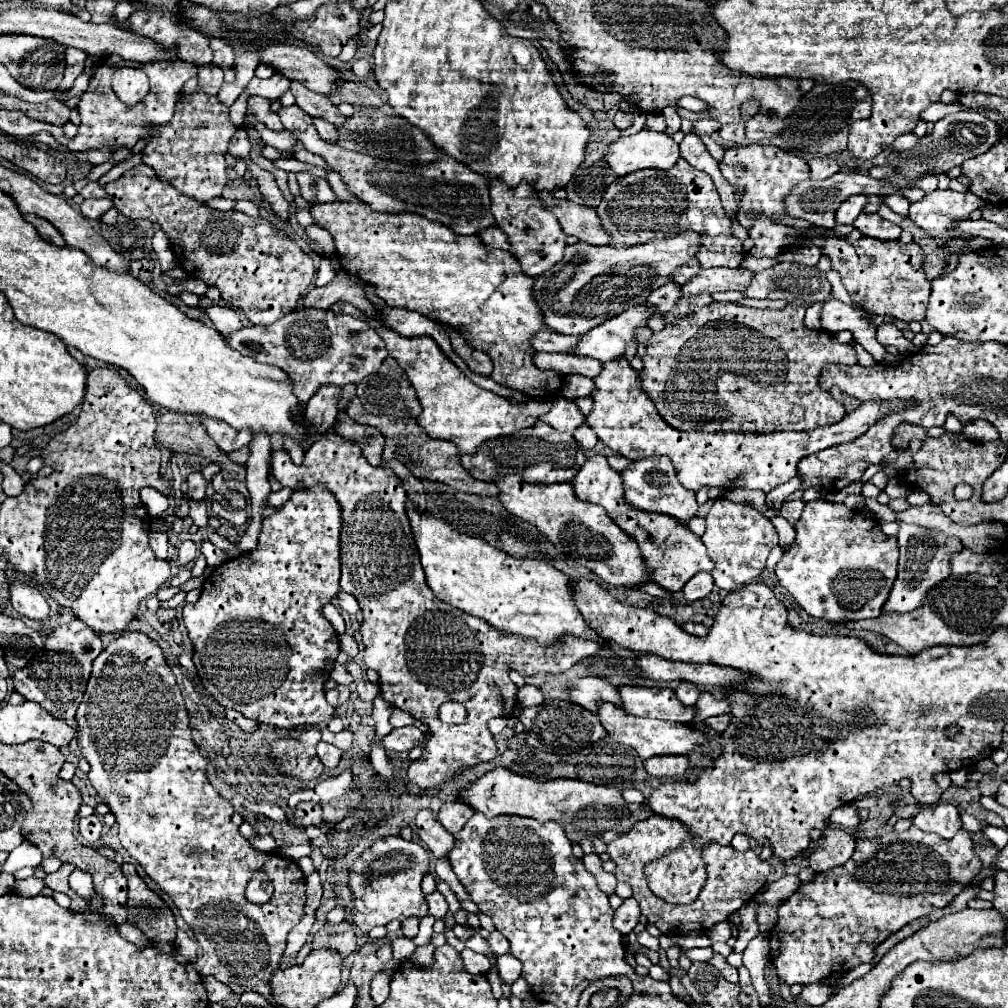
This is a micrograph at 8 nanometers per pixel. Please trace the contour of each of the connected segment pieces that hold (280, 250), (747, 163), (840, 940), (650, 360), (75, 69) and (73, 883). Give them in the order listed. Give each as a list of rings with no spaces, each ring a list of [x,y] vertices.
[[[138,164],[132,170],[124,172],[116,182],[106,184],[106,192],[114,200],[114,206],[128,218],[146,218],[150,222],[158,222],[160,228],[170,238],[172,250],[180,268],[190,276],[206,282],[208,286],[216,286],[222,292],[222,298],[240,310],[244,310],[246,318],[256,326],[266,326],[278,320],[280,312],[292,312],[302,294],[306,294],[314,280],[314,264],[312,258],[292,240],[284,230],[276,228],[272,222],[264,218],[250,218],[244,212],[220,212],[206,204],[200,204],[188,196],[178,194],[168,182],[160,182],[154,170],[146,164]]]
[[[750,144],[750,146],[734,146],[726,148],[724,156],[720,160],[720,172],[730,182],[732,188],[742,190],[740,198],[740,212],[746,214],[752,220],[752,226],[748,228],[748,234],[754,242],[754,246],[748,250],[754,258],[778,258],[784,252],[790,252],[792,248],[804,244],[804,236],[808,230],[798,230],[794,226],[786,226],[778,222],[778,216],[786,216],[784,210],[784,198],[802,180],[810,178],[810,170],[804,158],[776,148],[776,146],[762,146],[762,144]]]
[[[910,828],[904,834],[886,834],[880,840],[858,838],[854,854],[842,866],[820,872],[814,882],[802,884],[778,908],[776,932],[770,932],[772,964],[786,984],[812,984],[836,970],[850,970],[858,964],[872,962],[876,948],[904,924],[946,908],[970,882],[980,874],[982,864],[972,850],[970,834],[960,830],[954,838],[944,840],[938,834],[928,834]]]
[[[712,302],[704,308],[694,310],[686,318],[680,318],[676,324],[664,326],[662,332],[654,332],[650,338],[650,344],[646,346],[646,356],[642,358],[644,362],[644,374],[640,376],[644,390],[648,396],[654,400],[660,416],[670,424],[676,426],[678,430],[728,430],[728,432],[776,432],[776,430],[814,430],[818,426],[826,424],[836,424],[844,418],[844,406],[836,402],[828,390],[820,388],[820,370],[828,364],[856,364],[856,354],[850,344],[840,344],[836,342],[834,334],[828,334],[826,330],[810,330],[804,326],[804,308],[802,306],[792,306],[786,304],[780,310],[762,310],[762,308],[750,308],[750,306],[740,306],[732,302]]]
[[[66,48],[66,72],[64,72],[64,80],[60,82],[58,88],[62,90],[68,90],[74,82],[74,78],[78,74],[82,74],[84,66],[86,66],[86,58],[88,54],[84,54],[84,50],[72,50],[72,48]]]
[[[74,870],[72,874],[70,874],[70,888],[78,894],[78,896],[82,896],[84,900],[86,900],[86,904],[88,904],[88,912],[98,912],[98,908],[92,904],[92,894],[94,894],[94,886],[92,886],[92,878],[90,878],[90,874],[88,872],[82,872],[82,870]]]

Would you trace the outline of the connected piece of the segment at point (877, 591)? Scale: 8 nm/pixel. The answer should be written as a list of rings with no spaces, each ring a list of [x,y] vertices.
[[[826,500],[806,502],[800,522],[796,524],[796,540],[784,552],[776,566],[776,576],[780,584],[796,598],[796,602],[814,618],[824,618],[830,622],[878,618],[880,608],[886,602],[890,588],[898,572],[898,544],[896,538],[884,536],[880,522],[866,520],[860,512],[846,508],[844,504],[834,504]]]

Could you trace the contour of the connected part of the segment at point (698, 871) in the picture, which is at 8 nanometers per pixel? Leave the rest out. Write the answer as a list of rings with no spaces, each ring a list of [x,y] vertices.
[[[684,844],[684,848],[650,862],[644,872],[650,890],[672,904],[690,904],[706,880],[698,844]]]

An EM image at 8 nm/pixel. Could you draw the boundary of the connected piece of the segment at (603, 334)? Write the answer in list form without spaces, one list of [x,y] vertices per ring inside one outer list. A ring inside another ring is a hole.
[[[648,306],[626,310],[624,314],[618,314],[616,318],[610,318],[608,322],[586,332],[572,354],[590,356],[602,362],[612,362],[626,354],[626,346],[630,342],[636,342],[636,330],[648,328],[650,318],[654,316],[668,316],[668,314],[662,314],[658,310],[648,310]]]

